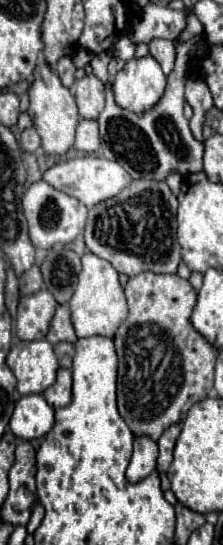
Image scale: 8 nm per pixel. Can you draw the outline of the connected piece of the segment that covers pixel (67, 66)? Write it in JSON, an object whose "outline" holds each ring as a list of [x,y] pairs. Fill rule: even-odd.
{"outline":[[[63,57],[63,59],[57,63],[57,71],[55,71],[55,73],[59,75],[61,83],[71,89],[71,85],[75,83],[75,65],[73,65],[71,57]]]}

